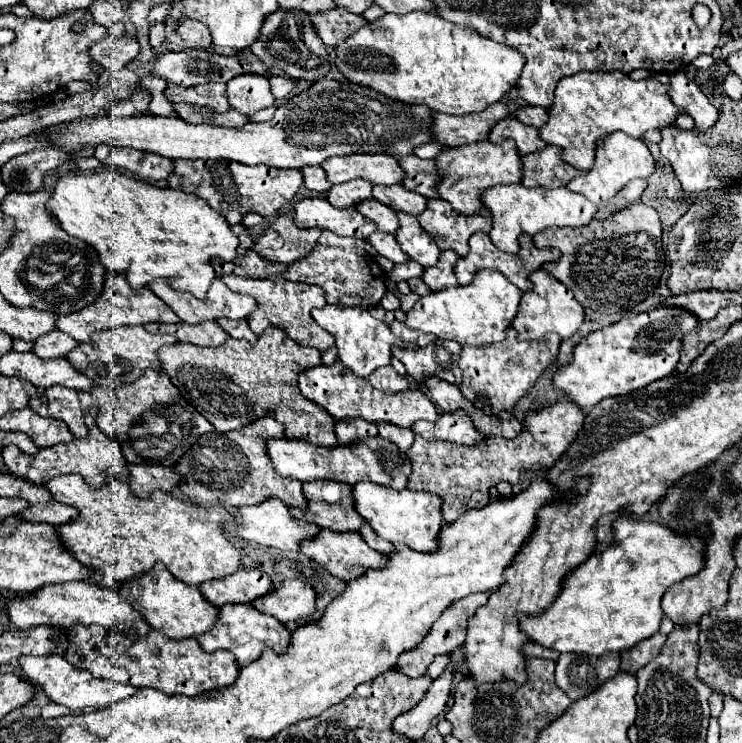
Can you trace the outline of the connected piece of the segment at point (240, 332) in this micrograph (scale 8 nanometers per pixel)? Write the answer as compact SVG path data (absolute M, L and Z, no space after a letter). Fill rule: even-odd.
M221 317L221 319L215 319L215 321L219 323L219 327L223 327L223 331L227 331L229 337L235 337L235 339L247 339L247 341L251 341L251 343L257 341L257 335L249 329L249 325L247 325L245 319L233 321L233 319Z

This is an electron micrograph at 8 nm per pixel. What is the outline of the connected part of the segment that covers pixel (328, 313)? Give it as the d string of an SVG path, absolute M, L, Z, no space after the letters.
M327 303L323 309L313 309L311 315L325 331L329 331L335 337L339 361L347 365L355 375L369 377L377 367L391 363L391 347L399 345L399 339L389 331L389 327L383 321L371 317L369 311L359 307L345 309L341 305Z

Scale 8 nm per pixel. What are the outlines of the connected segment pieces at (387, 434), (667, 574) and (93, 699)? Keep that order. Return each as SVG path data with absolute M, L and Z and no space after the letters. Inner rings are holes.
M379 423L377 431L381 437L393 441L401 451L407 451L415 439L415 433L411 429L401 429L401 427L395 427L391 423Z
M621 515L615 519L613 523L613 543L611 545L603 545L601 551L597 553L597 547L595 551L591 553L591 557L587 561L583 561L577 569L573 569L561 583L561 593L559 597L555 599L555 603L551 603L551 607L547 611L543 611L543 615L519 615L519 631L523 635L527 635L533 643L541 645L541 647L547 647L547 649L555 649L559 653L587 653L587 655L603 655L603 653L609 653L609 651L625 651L633 645L637 645L639 641L651 637L657 629L659 629L659 623L661 623L661 597L663 593L677 581L685 579L685 577L691 577L695 575L697 571L701 571L703 567L703 549L705 549L705 537L709 535L709 531L705 527L697 527L697 531L693 531L691 535L675 535L671 529L659 525L659 523L649 523L649 521L637 521L637 519L631 519L627 515Z
M23 655L19 657L19 667L23 669L23 673L29 677L31 683L39 685L45 695L53 701L53 703L61 703L71 707L73 711L89 711L89 709L105 709L109 707L113 701L121 701L127 699L135 693L135 687L131 685L123 685L123 683L115 683L115 681L107 681L107 679L97 679L87 671L79 671L75 669L71 663L67 663L63 657L59 655L43 655L43 657L33 657L33 655Z

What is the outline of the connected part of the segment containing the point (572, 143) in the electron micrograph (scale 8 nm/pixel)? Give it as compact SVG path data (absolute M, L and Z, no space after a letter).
M613 71L613 73L575 73L571 77L563 77L557 83L555 89L555 101L553 105L547 109L549 113L549 121L539 129L541 139L547 145L555 145L563 149L563 161L573 165L575 169L581 171L589 171L593 167L595 161L595 141L599 141L601 137L613 133L613 131L623 131L631 137L643 137L643 133L647 129L663 129L667 125L675 123L675 117L681 113L673 101L667 95L667 85L659 83L657 79L649 77L649 79L641 79L641 81L633 81L629 75L621 73L621 71Z

